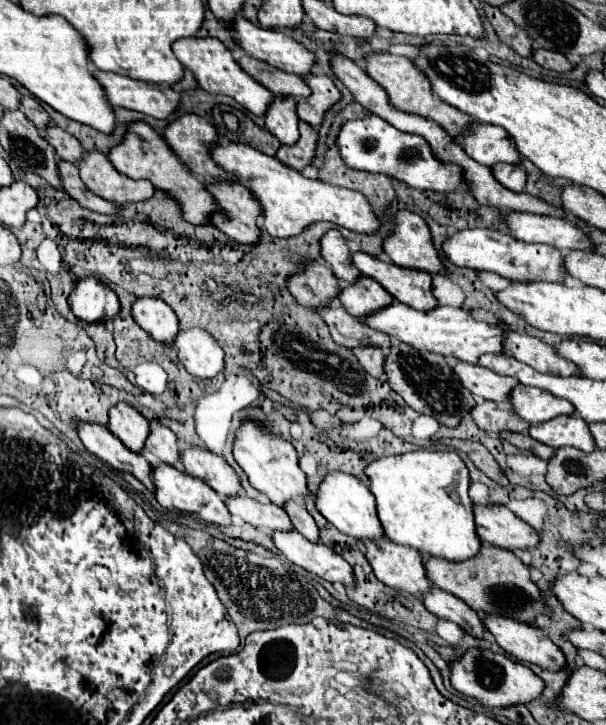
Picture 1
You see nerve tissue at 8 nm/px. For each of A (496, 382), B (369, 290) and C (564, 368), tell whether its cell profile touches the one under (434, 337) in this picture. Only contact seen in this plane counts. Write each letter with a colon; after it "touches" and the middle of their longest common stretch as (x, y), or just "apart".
A: touches (466, 362)
B: touches (377, 309)
C: touches (503, 339)

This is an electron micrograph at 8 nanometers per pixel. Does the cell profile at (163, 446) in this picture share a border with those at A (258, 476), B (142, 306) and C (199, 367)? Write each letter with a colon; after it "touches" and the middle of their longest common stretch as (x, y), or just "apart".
A: apart
B: apart
C: apart

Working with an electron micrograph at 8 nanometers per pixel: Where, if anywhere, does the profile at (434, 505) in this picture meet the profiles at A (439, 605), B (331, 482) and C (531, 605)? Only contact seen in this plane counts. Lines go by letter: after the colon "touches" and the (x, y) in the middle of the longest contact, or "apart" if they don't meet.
A: apart
B: touches (376, 509)
C: touches (454, 560)

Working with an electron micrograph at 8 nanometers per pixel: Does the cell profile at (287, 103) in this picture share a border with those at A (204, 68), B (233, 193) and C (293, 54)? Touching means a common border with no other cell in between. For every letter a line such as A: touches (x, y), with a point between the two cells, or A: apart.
A: touches (269, 106)
B: apart
C: apart

